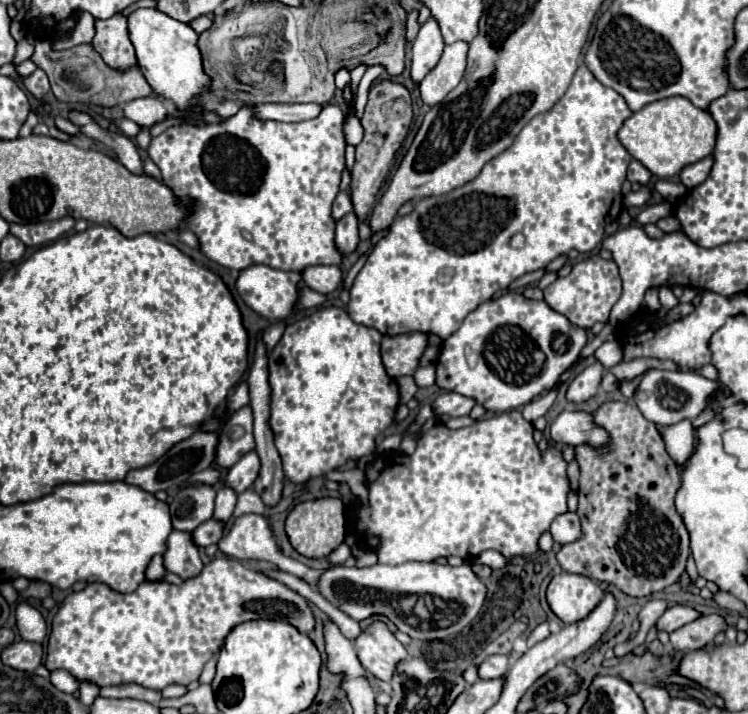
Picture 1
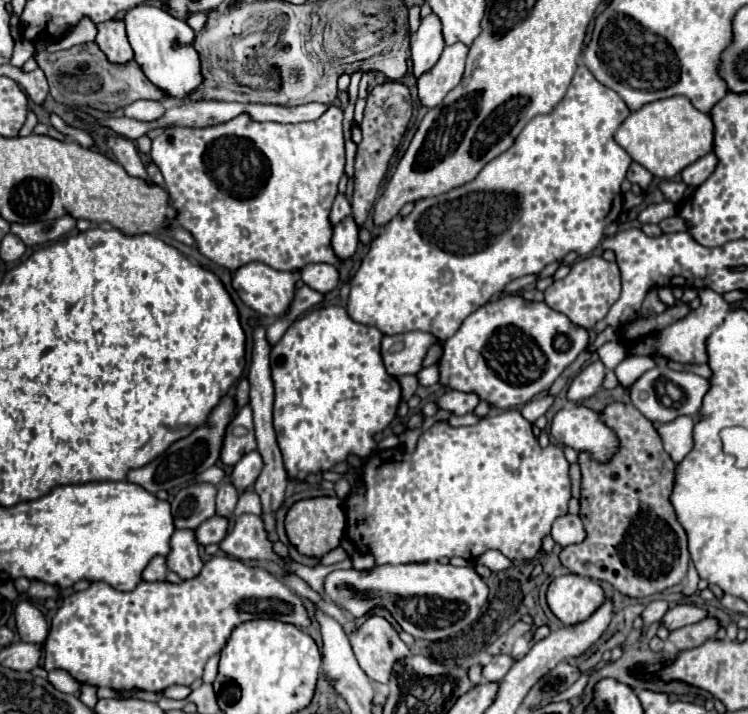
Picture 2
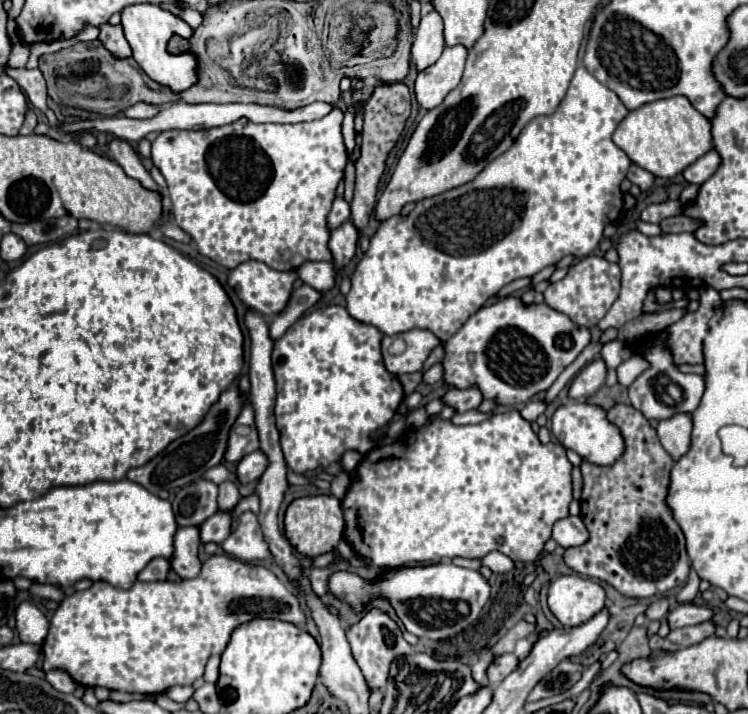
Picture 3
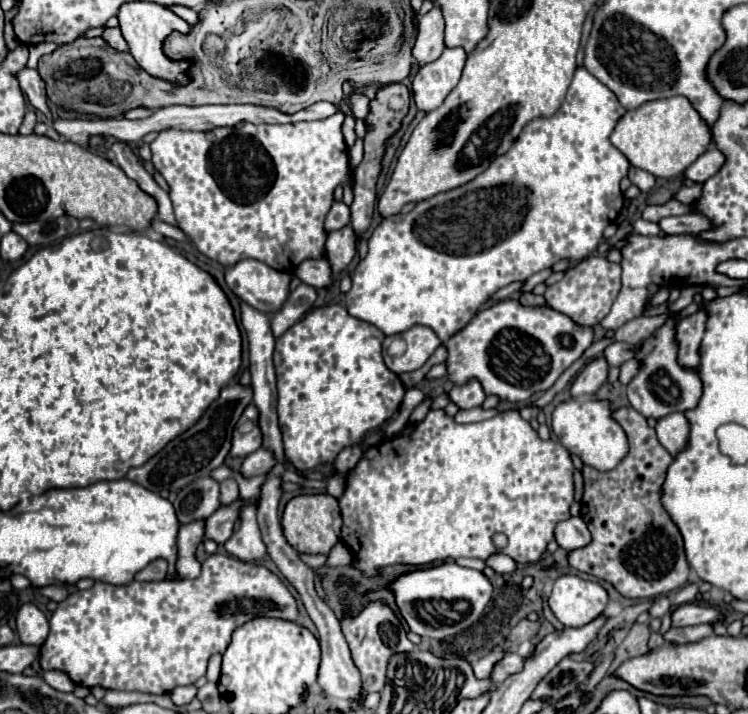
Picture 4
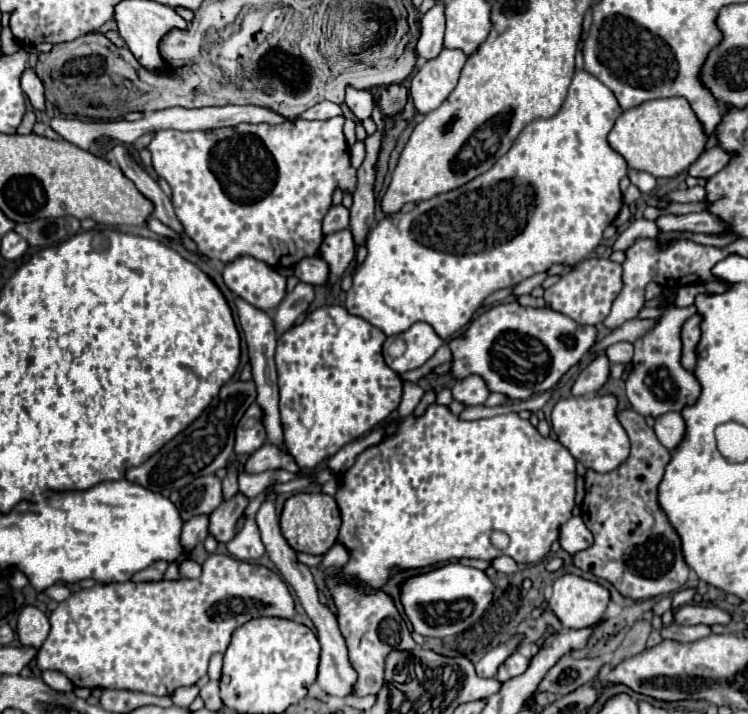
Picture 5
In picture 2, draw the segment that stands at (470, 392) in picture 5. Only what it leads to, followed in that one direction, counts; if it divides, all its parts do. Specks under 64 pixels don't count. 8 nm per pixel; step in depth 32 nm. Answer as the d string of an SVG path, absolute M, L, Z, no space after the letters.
M448 390L446 394L442 394L442 396L436 400L436 406L438 406L440 410L448 410L450 414L462 416L462 414L472 412L478 402L480 402L480 400L476 400L476 396L472 396L472 394Z

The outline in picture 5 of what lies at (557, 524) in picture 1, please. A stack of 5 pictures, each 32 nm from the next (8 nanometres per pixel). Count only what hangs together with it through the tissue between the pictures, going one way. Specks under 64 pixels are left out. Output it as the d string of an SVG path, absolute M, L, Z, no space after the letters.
M572 516L568 522L560 526L558 542L568 554L572 554L588 548L592 544L592 534L580 516Z

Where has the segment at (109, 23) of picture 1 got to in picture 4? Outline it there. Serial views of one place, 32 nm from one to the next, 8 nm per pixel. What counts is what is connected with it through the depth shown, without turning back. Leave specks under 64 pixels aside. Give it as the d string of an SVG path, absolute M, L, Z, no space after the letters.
M104 28L102 38L106 40L106 44L110 48L114 48L118 52L128 52L130 50L128 44L126 44L126 40L124 40L124 36L122 36L122 32L120 32L120 28Z

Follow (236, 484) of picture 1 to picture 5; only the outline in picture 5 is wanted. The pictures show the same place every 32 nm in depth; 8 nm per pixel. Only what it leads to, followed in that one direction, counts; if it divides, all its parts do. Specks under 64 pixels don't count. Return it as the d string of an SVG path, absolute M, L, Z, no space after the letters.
M264 444L260 450L256 450L246 462L244 462L244 472L246 474L260 474L266 470L282 468L288 472L298 472L298 466L294 464L292 456L288 456L284 450L272 448L270 444Z

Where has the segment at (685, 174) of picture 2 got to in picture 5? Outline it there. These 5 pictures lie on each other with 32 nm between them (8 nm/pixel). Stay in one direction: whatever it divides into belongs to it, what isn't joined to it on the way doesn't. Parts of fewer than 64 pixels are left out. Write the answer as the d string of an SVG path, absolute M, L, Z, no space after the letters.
M718 146L710 148L688 168L688 174L694 178L710 178L716 172L720 172L728 164L728 160L730 160L728 152L724 152Z

